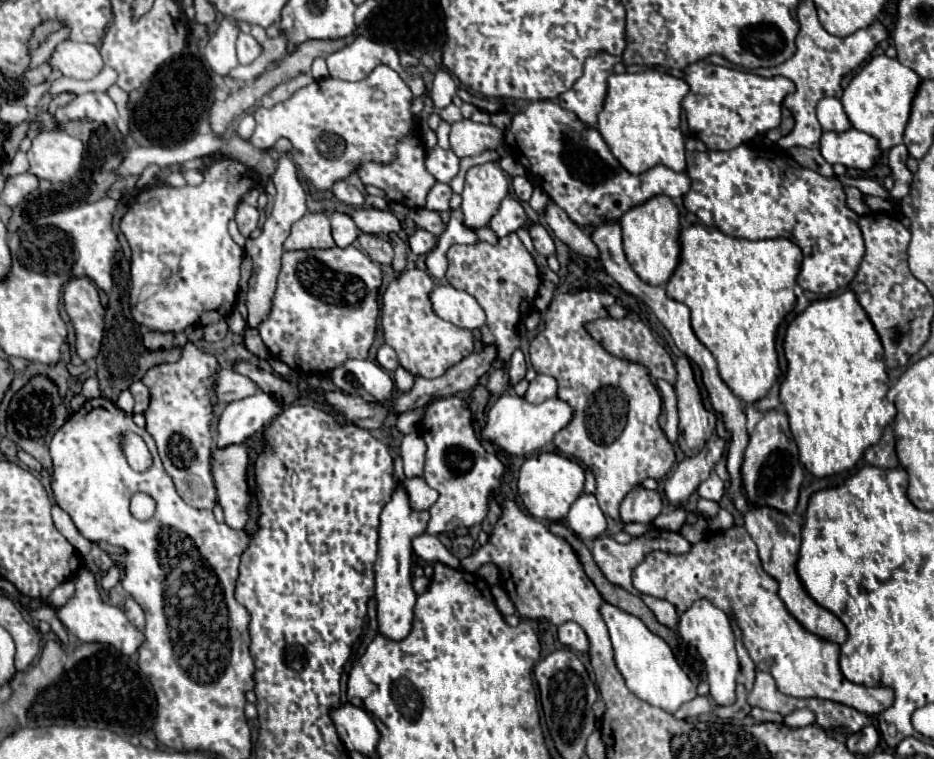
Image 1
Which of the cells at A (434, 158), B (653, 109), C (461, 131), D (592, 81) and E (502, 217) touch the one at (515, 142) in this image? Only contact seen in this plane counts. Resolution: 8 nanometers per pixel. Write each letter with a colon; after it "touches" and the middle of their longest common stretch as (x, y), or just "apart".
A: apart
B: touches (623, 166)
C: touches (502, 139)
D: touches (575, 114)
E: apart

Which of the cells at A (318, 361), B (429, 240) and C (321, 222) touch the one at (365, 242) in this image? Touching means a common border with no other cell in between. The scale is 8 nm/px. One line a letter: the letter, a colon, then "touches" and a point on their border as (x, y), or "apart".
A: touches (368, 256)
B: apart
C: apart

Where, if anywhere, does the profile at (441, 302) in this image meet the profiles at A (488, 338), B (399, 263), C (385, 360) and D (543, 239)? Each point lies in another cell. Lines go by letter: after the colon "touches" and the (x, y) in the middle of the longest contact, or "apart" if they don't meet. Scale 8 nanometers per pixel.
A: touches (475, 300)
B: apart
C: apart
D: apart

